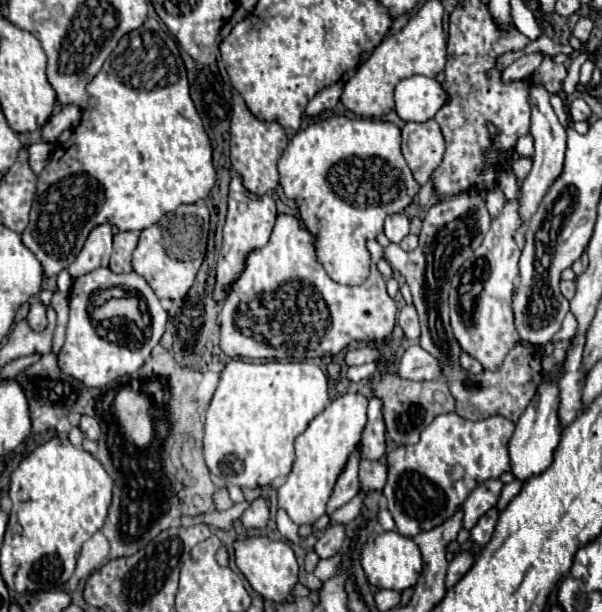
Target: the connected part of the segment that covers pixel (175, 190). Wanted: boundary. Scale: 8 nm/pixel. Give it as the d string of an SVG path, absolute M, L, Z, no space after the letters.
M146 19L144 27L126 33L100 73L88 83L88 93L90 103L80 125L66 147L56 149L50 163L38 175L32 219L22 233L22 243L38 257L46 277L56 277L76 259L96 225L110 223L120 231L142 231L180 205L206 199L216 183L212 143L192 103L180 49L160 21Z

